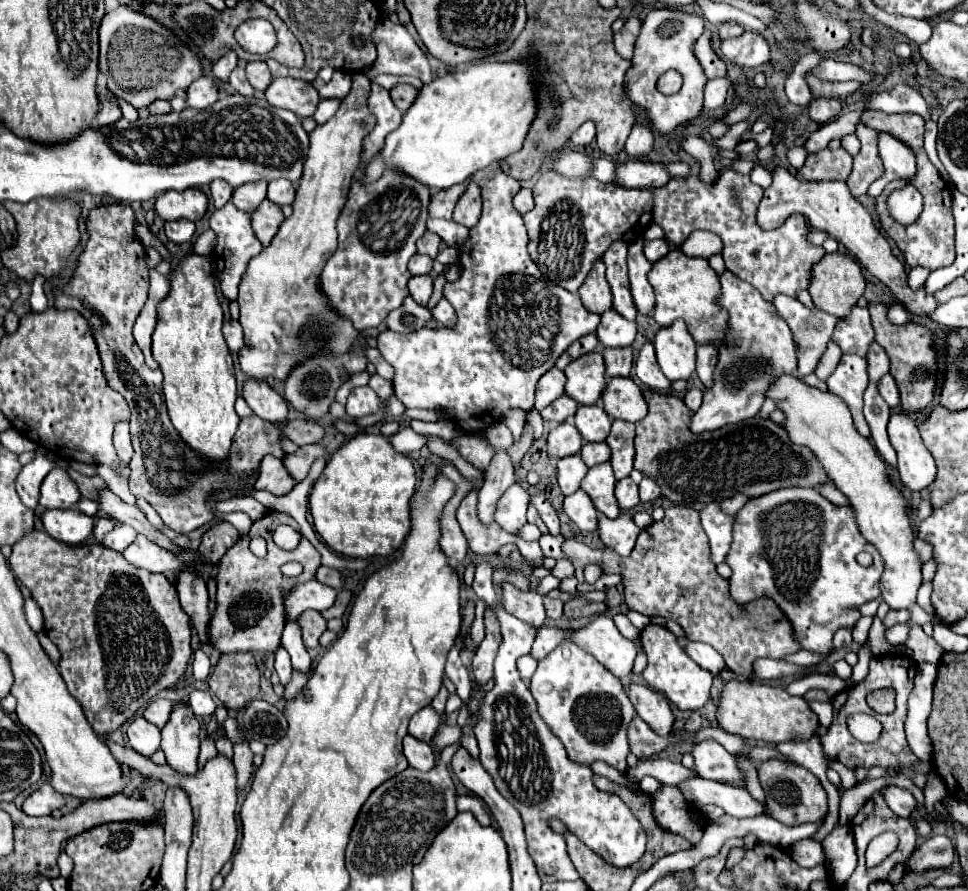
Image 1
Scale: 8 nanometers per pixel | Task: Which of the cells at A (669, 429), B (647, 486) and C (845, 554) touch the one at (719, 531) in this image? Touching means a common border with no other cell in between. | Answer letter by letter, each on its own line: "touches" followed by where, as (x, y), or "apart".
A: touches (712, 501)
B: apart
C: touches (731, 538)

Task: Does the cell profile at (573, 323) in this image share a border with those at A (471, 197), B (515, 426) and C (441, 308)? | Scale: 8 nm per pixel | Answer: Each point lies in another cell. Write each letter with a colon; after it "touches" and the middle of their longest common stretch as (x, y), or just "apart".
A: touches (481, 210)
B: touches (512, 408)
C: touches (455, 313)

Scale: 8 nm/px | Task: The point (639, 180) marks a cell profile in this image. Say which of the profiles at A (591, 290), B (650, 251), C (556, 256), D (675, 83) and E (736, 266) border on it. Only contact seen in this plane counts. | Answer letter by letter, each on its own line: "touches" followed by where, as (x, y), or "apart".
A: apart
B: apart
C: touches (631, 187)
D: apart
E: touches (660, 186)

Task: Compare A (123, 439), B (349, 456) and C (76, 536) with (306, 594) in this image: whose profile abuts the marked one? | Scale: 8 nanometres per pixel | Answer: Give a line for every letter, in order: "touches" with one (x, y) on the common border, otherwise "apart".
A: apart
B: apart
C: apart

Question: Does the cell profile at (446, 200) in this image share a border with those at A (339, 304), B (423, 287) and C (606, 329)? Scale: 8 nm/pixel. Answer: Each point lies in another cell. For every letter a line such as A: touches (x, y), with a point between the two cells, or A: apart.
A: touches (429, 204)
B: apart
C: apart

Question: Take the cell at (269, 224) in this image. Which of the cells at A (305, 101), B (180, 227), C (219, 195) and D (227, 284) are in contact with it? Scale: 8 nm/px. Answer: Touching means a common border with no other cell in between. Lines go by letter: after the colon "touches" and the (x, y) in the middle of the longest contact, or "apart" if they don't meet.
A: apart
B: apart
C: apart
D: touches (254, 232)

